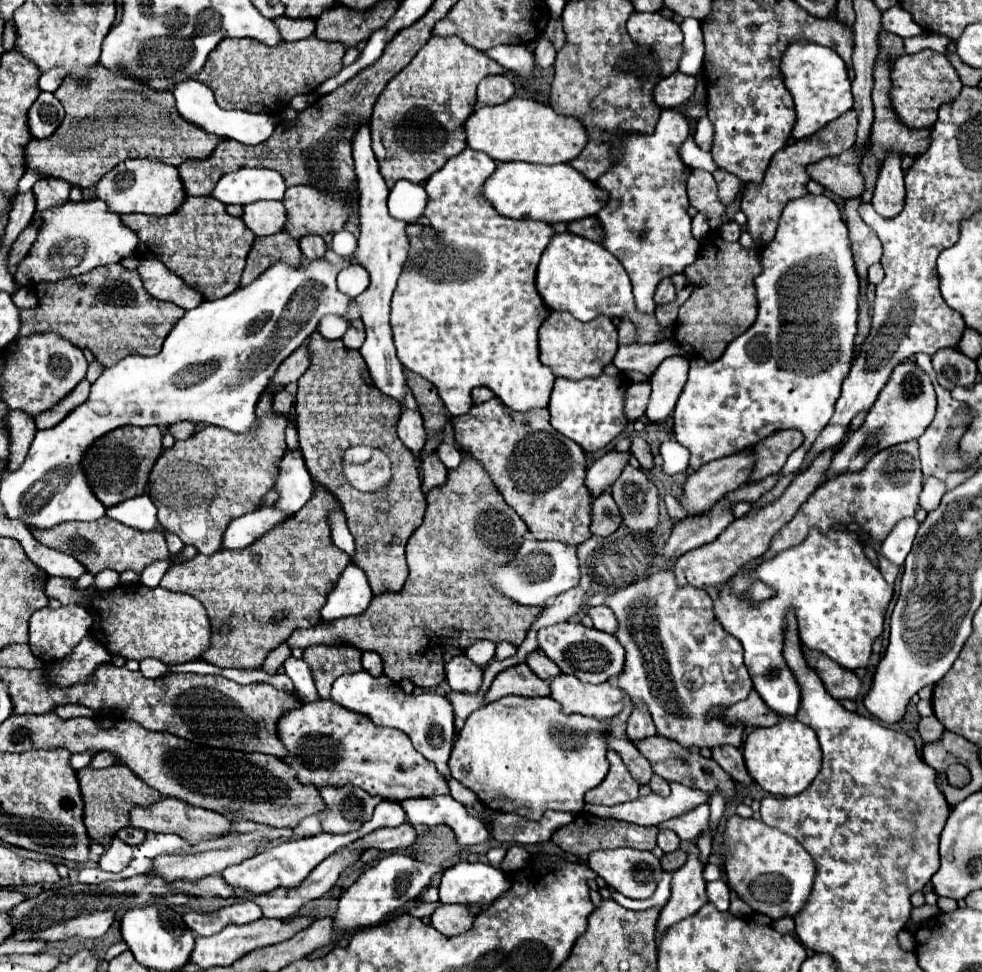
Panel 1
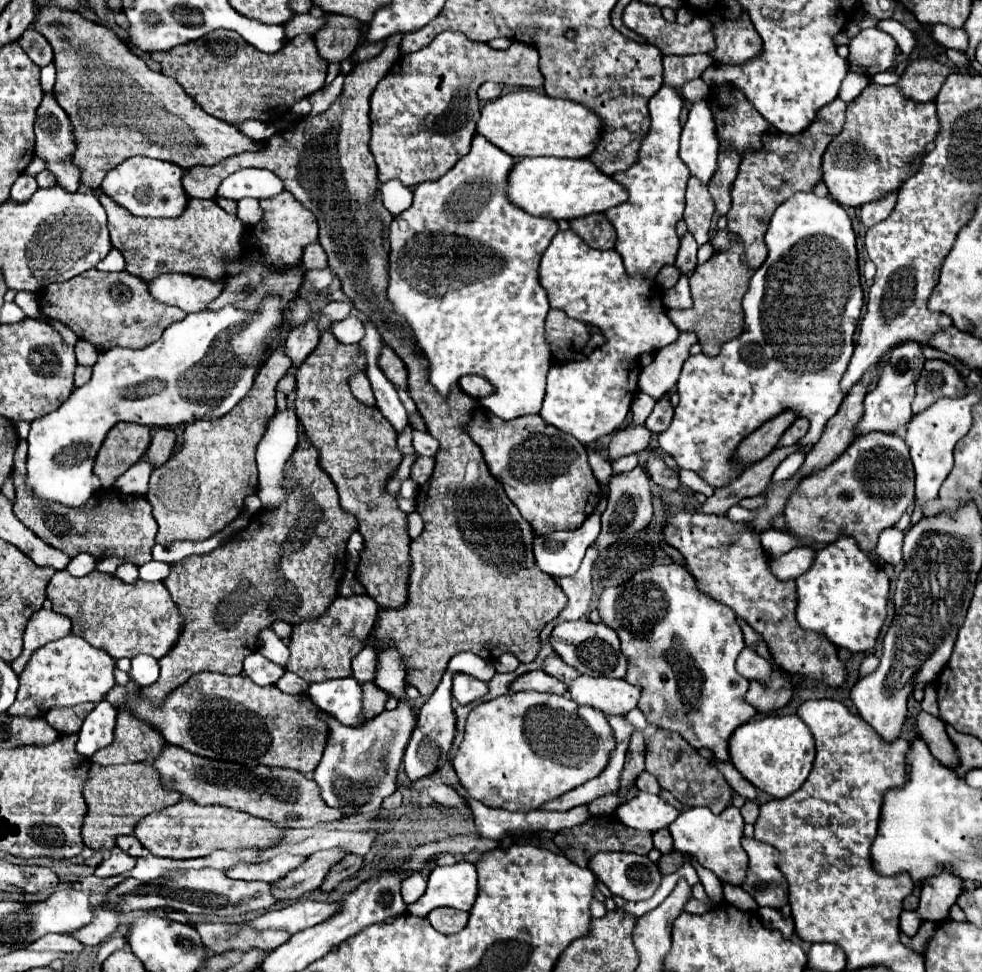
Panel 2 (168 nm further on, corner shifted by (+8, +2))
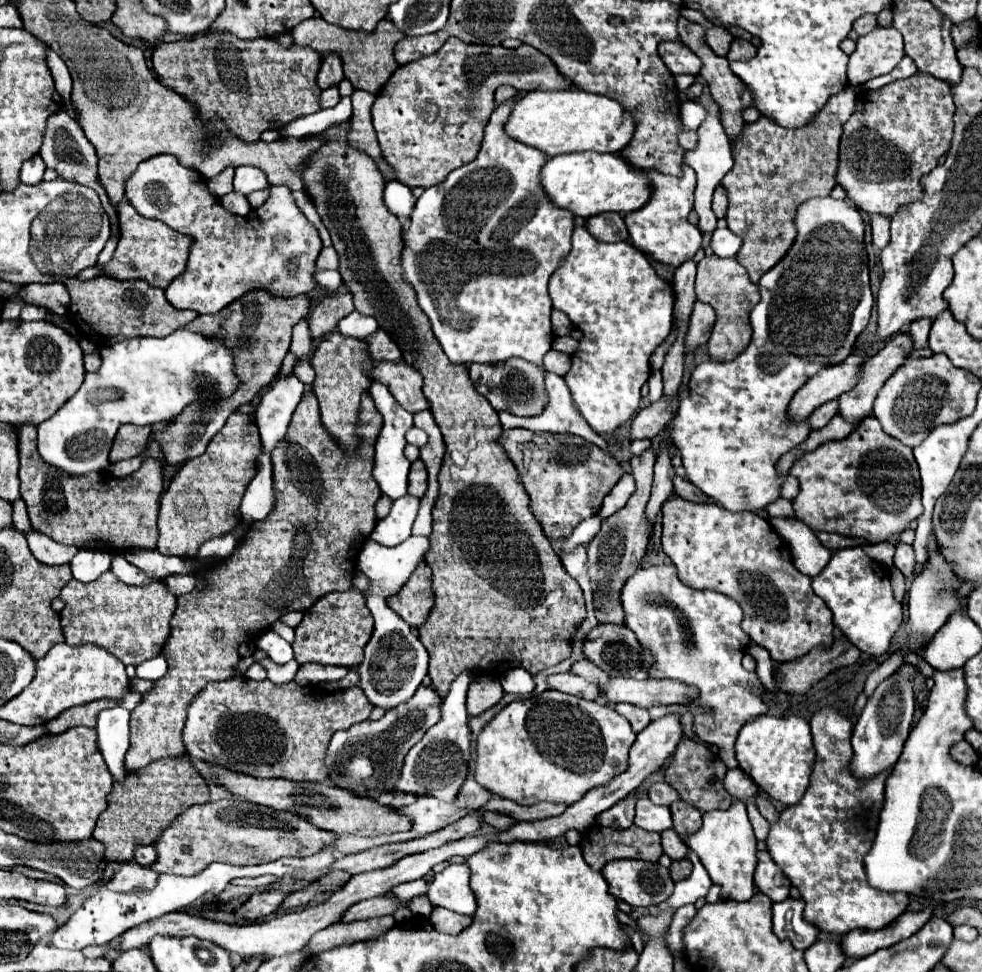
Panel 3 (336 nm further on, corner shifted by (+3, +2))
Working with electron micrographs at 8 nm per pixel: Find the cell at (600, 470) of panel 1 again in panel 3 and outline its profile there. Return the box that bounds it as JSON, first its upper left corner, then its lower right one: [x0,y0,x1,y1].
[630,397,670,441]

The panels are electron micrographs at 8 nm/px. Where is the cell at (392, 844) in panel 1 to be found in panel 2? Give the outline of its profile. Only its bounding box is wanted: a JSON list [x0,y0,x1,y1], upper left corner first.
[273,849,345,899]

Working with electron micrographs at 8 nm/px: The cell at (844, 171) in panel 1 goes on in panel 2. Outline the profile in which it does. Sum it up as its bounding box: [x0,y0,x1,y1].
[823,83,941,207]

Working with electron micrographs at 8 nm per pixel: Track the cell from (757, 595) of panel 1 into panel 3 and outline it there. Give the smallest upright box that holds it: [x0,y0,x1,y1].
[662,497,834,663]

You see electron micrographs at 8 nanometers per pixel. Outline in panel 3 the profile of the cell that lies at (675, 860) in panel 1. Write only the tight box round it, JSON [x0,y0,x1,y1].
[670,859,692,881]

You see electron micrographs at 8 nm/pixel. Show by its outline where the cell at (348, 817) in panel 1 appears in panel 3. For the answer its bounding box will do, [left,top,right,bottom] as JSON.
[326,687,442,801]

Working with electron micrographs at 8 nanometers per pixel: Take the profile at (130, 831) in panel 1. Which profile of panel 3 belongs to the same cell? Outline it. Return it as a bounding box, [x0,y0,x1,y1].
[134,845,156,865]

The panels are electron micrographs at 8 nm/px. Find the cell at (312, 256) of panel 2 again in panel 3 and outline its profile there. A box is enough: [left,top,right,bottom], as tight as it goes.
[316,247,338,269]

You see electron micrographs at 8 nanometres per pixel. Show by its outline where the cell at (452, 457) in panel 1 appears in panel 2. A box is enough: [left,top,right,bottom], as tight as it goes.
[413,431,439,457]

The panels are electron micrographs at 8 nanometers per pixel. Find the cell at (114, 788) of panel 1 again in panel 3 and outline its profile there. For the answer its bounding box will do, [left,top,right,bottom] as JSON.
[92,757,210,863]

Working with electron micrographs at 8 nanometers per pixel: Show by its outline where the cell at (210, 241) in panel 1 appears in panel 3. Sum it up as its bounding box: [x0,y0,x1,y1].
[104,201,194,289]

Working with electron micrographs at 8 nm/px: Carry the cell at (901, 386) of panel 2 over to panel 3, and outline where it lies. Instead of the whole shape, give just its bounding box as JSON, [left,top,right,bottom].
[908,321,932,351]

